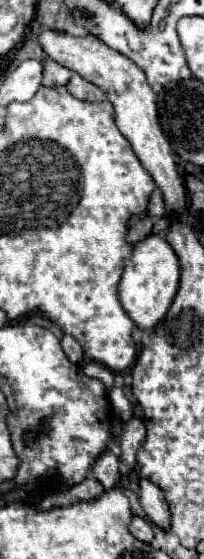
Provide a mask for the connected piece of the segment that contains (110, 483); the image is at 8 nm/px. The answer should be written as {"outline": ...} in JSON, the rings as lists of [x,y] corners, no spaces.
{"outline":[[[108,449],[104,455],[94,463],[92,475],[102,483],[104,491],[110,491],[120,485],[120,459]]]}

